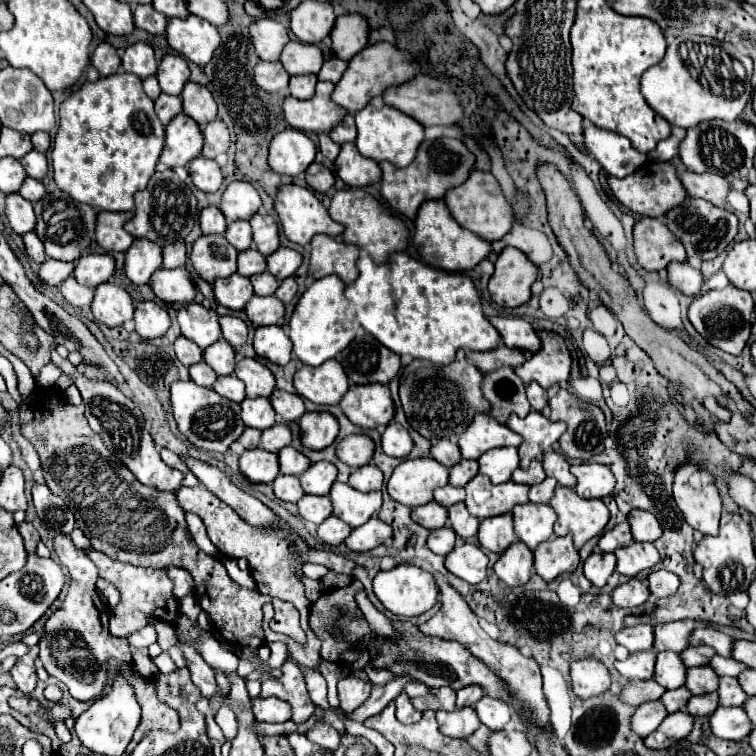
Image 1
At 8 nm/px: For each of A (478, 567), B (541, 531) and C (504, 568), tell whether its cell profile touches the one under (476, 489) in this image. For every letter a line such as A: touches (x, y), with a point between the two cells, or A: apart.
A: apart
B: touches (519, 504)
C: apart

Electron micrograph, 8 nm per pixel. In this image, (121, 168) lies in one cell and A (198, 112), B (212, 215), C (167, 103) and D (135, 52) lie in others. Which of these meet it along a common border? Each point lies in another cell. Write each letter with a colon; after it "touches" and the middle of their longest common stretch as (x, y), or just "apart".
A: apart
B: apart
C: touches (157, 115)
D: touches (132, 73)

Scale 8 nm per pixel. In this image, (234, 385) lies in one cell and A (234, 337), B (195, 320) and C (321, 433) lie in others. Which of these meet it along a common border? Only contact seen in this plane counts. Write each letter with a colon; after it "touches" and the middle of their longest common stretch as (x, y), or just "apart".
A: apart
B: apart
C: apart

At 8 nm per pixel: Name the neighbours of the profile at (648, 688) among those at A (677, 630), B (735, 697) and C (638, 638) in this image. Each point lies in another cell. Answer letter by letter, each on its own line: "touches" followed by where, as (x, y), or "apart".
A: apart
B: apart
C: apart

